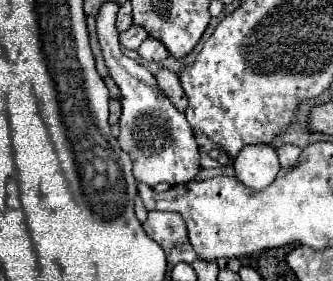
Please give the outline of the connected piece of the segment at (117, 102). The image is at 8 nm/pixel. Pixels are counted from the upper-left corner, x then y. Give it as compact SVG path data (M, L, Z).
M105 79L105 83L107 83L107 89L111 93L111 101L109 101L109 111L111 111L109 123L115 125L115 123L119 123L119 117L121 117L121 97L119 97L119 89L117 89L117 85L113 81Z

